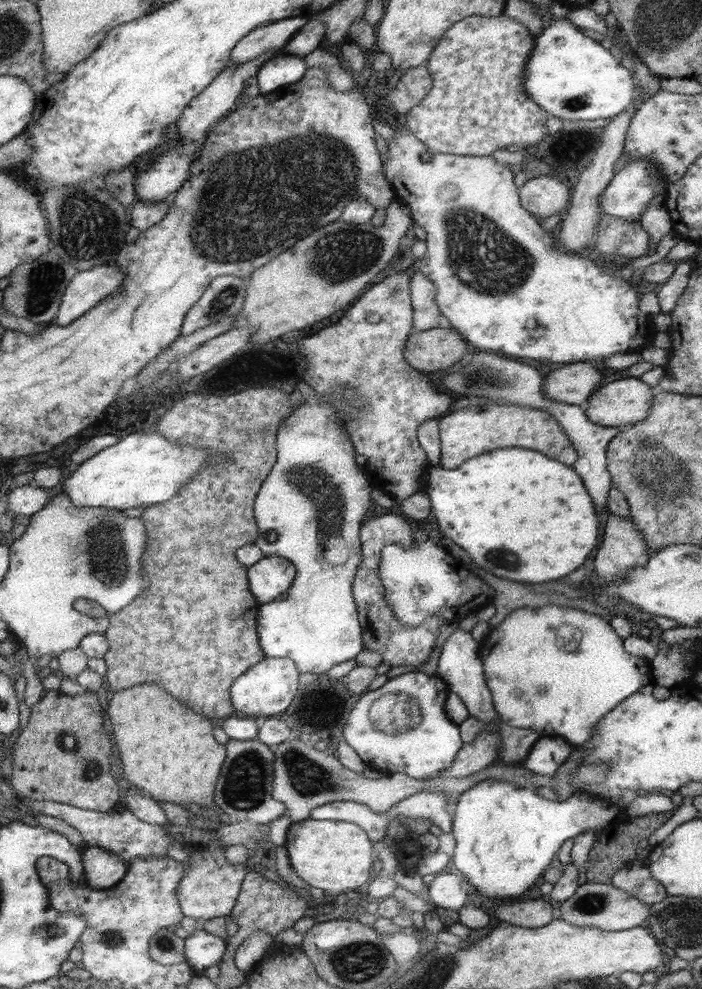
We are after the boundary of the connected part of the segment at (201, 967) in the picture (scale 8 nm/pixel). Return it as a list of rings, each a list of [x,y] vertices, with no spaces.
[[[195,929],[186,938],[186,961],[194,971],[203,972],[210,966],[219,966],[226,952],[224,939],[206,930]]]

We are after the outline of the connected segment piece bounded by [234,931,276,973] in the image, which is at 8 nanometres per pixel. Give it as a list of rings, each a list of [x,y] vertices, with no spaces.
[[[254,931],[250,937],[236,949],[234,962],[236,969],[250,973],[261,962],[267,949],[271,947],[276,939],[268,935],[266,931]]]

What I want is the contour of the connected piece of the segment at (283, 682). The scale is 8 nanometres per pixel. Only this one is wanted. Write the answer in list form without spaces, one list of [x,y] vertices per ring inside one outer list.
[[[265,657],[262,662],[250,667],[232,687],[234,710],[248,716],[274,716],[284,712],[298,692],[297,664],[289,658]]]

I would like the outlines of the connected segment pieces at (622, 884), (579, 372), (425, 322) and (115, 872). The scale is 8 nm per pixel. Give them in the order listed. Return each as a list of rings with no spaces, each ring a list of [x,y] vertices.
[[[632,862],[624,865],[614,875],[613,885],[647,905],[662,902],[669,896],[645,863]]]
[[[595,362],[570,363],[552,371],[544,381],[545,396],[566,404],[581,405],[600,386],[602,366]]]
[[[420,272],[411,276],[410,290],[413,297],[414,331],[427,331],[436,328],[443,314],[436,304],[436,286]]]
[[[102,846],[84,848],[86,865],[86,882],[94,890],[106,890],[118,886],[128,876],[130,864],[102,848]]]

